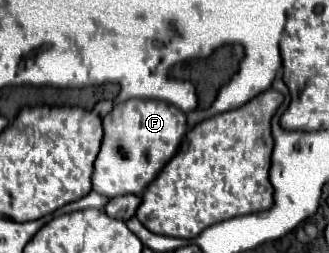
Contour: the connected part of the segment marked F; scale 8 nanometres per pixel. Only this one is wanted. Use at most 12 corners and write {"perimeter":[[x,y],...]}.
{"perimeter":[[128,99],[104,117],[92,189],[140,195],[174,157],[186,115]]}

